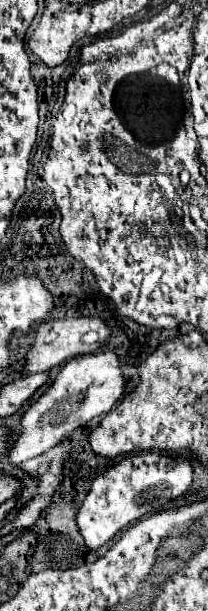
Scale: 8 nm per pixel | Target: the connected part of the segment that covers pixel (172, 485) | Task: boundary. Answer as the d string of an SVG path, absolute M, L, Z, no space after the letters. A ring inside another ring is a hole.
M146 451L120 459L92 481L90 491L76 513L76 523L84 545L88 549L102 547L104 543L112 541L118 531L140 521L142 515L152 513L164 507L168 501L176 499L178 495L186 493L190 483L192 463L184 457Z

